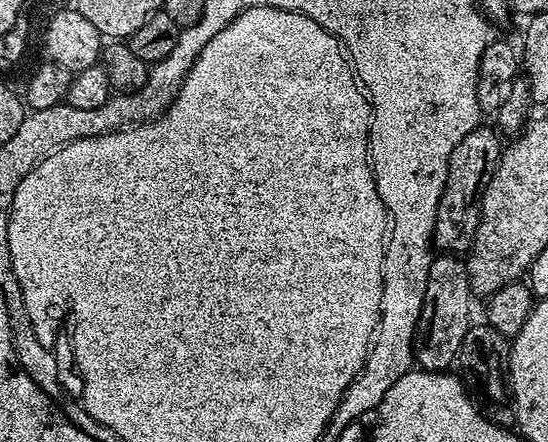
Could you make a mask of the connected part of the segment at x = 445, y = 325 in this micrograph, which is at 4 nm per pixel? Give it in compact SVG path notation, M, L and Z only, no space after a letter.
M450 252L437 255L431 264L423 312L417 326L414 358L421 369L444 372L451 367L449 365L454 358L459 357L470 324L470 300L472 293L467 261Z

